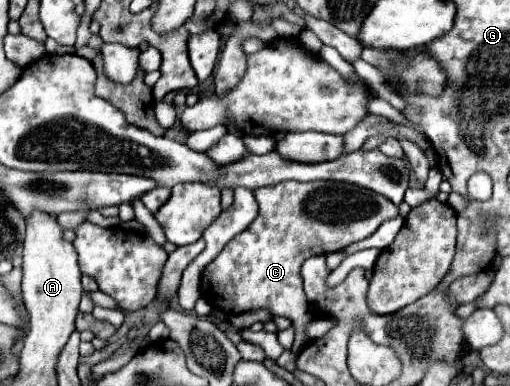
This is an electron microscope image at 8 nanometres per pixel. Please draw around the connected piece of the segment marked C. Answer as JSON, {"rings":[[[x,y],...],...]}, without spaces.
{"rings":[[[286,180],[274,186],[266,188],[256,188],[254,198],[260,206],[260,212],[256,220],[244,230],[240,236],[235,236],[224,246],[224,250],[204,268],[202,272],[202,296],[212,302],[222,312],[228,314],[240,314],[256,308],[268,308],[274,316],[286,316],[292,326],[294,326],[294,344],[292,352],[300,354],[304,344],[308,342],[306,336],[306,324],[312,320],[312,312],[308,308],[308,298],[302,290],[302,278],[300,278],[300,266],[306,258],[318,256],[318,254],[328,254],[346,248],[348,244],[354,244],[358,240],[364,240],[372,236],[378,226],[386,218],[394,218],[398,214],[398,206],[392,204],[388,198],[366,190],[358,188],[354,184],[346,182],[296,182],[296,180]]]}

